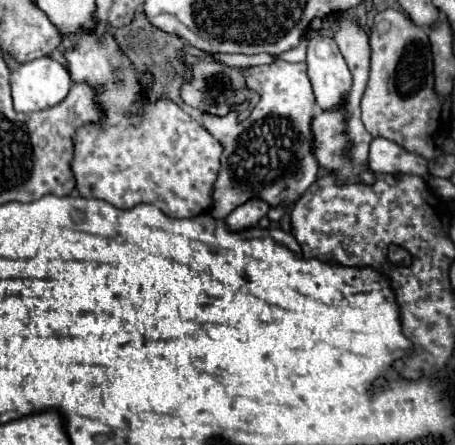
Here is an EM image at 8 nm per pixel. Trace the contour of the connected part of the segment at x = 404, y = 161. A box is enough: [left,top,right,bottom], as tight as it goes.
[369,137,429,177]

